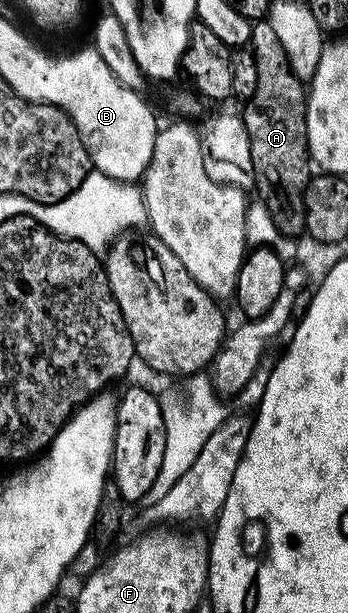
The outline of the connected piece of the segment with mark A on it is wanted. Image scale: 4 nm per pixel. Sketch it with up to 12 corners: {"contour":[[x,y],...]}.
{"contour":[[270,21],[240,117],[253,189],[279,235],[306,234],[308,90]]}

